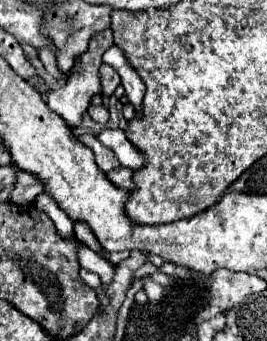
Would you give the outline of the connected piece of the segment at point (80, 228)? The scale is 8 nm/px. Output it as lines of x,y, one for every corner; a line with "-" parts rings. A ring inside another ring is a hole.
76,222
76,224
74,224
76,238
78,238
80,242
84,242
84,244
92,246
92,250
98,250
98,252
100,252
100,256
104,256
104,254
102,254
102,246
100,246
100,242
96,242
96,236
94,236
94,234
92,234
92,230
88,230
88,228
90,228
88,224
84,224
84,222

